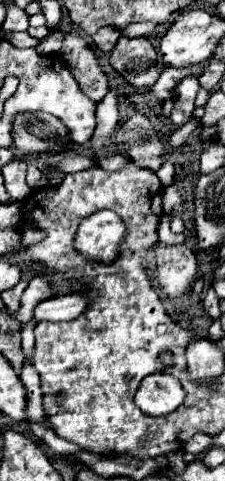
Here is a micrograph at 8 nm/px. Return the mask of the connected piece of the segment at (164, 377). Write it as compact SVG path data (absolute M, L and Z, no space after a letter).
M169 373L147 375L135 393L135 405L151 417L175 411L183 403L183 399L185 399L183 387Z

